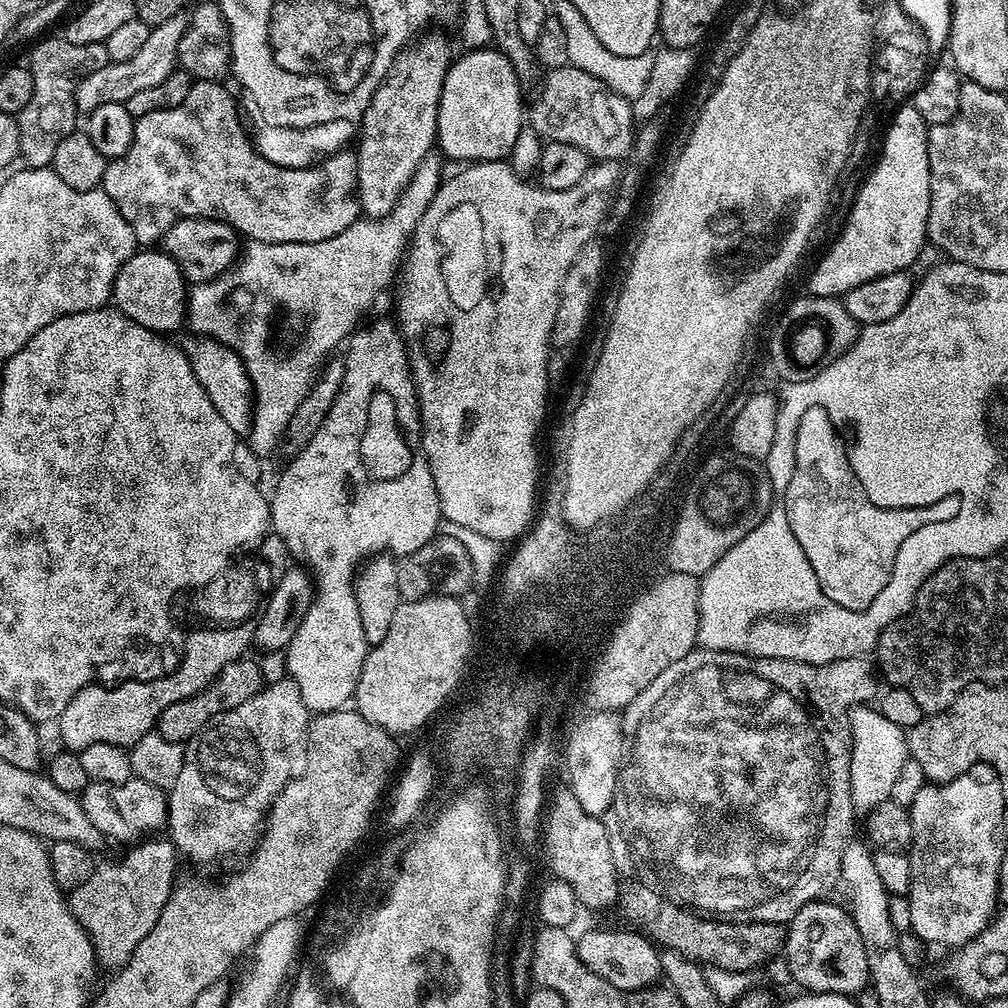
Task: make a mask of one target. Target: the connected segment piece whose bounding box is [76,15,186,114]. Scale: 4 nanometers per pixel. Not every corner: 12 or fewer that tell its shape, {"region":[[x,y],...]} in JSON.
{"region":[[183,15],[152,28],[130,62],[94,70],[77,113],[123,104],[177,71]]}

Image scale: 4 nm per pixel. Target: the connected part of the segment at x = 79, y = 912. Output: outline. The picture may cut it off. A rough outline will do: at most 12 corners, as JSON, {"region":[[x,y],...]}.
{"region":[[144,838],[67,893],[101,969],[119,970],[174,887],[171,839]]}

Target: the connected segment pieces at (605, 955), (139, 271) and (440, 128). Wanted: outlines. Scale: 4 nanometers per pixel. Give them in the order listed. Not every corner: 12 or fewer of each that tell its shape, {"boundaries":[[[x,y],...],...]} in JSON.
{"boundaries":[[[596,928],[576,945],[621,994],[662,976],[657,945],[635,930]],[[138,250],[112,300],[126,318],[169,334],[186,324],[189,289],[174,258]],[[492,46],[451,61],[436,141],[504,160],[526,124],[518,70]]]}

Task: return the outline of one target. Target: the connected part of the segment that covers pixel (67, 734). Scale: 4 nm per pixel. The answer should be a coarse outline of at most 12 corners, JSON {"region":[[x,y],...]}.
{"region":[[189,631],[157,680],[78,690],[61,745],[131,749],[174,702],[198,694],[254,641]]}

